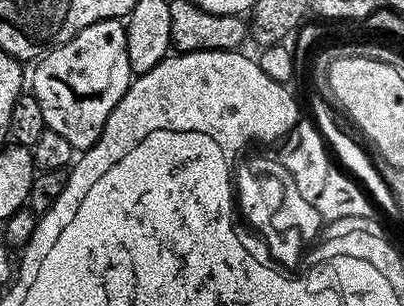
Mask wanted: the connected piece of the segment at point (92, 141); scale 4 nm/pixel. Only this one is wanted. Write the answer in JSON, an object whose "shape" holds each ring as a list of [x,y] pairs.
{"shape":[[[106,20],[95,23],[83,30],[77,38],[64,47],[52,49],[36,65],[35,89],[33,95],[42,108],[46,129],[60,134],[78,153],[85,153],[99,144],[104,128],[112,116],[113,110],[124,100],[125,94],[131,89],[135,80],[132,62],[129,60],[128,32],[126,25],[120,20]]]}

